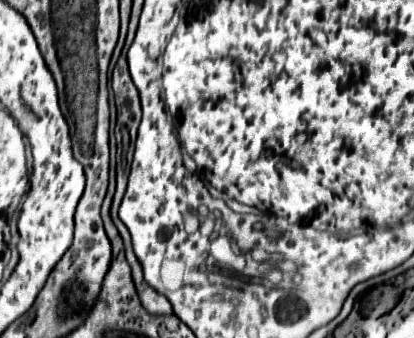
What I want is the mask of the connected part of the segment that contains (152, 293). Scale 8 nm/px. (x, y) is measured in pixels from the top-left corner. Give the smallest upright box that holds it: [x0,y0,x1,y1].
[116,226,172,314]

